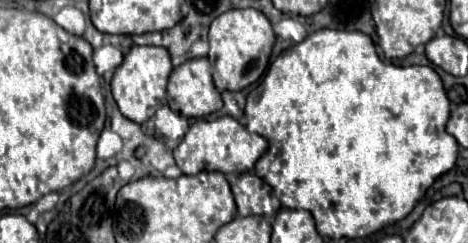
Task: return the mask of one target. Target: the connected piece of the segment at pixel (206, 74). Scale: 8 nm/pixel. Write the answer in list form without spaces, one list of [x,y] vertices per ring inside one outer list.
[[[193,58],[177,66],[169,76],[167,94],[169,108],[185,118],[203,118],[223,108],[207,58]]]

